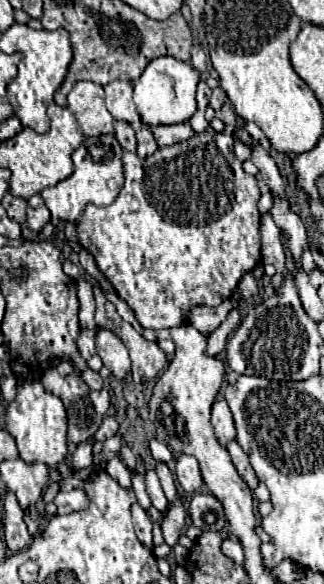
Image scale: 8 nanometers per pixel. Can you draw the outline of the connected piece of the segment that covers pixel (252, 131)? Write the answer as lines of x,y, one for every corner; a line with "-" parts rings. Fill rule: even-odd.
247,122
245,124
245,130
255,141
261,143
263,147
268,148
269,144
267,142
265,134
255,123

